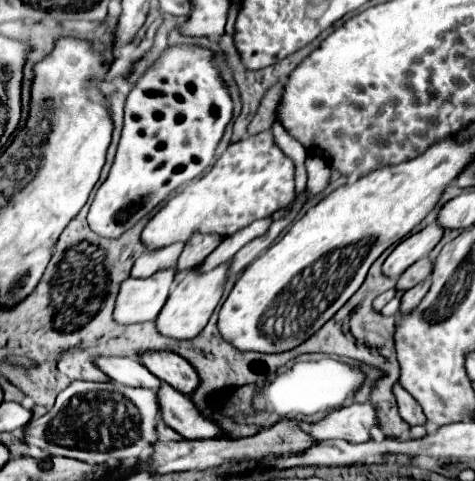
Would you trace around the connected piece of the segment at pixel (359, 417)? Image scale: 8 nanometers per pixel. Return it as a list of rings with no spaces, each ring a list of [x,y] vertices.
[[[352,403],[332,411],[326,419],[306,427],[316,439],[344,439],[348,443],[366,443],[372,439],[370,429],[378,427],[378,415],[372,403]]]

